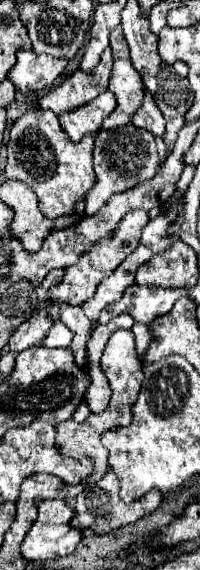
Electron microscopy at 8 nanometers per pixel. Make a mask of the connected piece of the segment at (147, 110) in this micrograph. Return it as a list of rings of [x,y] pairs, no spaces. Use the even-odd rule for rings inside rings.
[[[146,92],[146,96],[144,96],[144,104],[142,104],[142,106],[138,108],[138,112],[134,114],[132,124],[138,126],[138,128],[148,130],[150,134],[154,134],[154,136],[158,136],[158,138],[164,138],[164,132],[166,132],[164,116],[160,114],[156,102],[150,98],[148,92]]]

